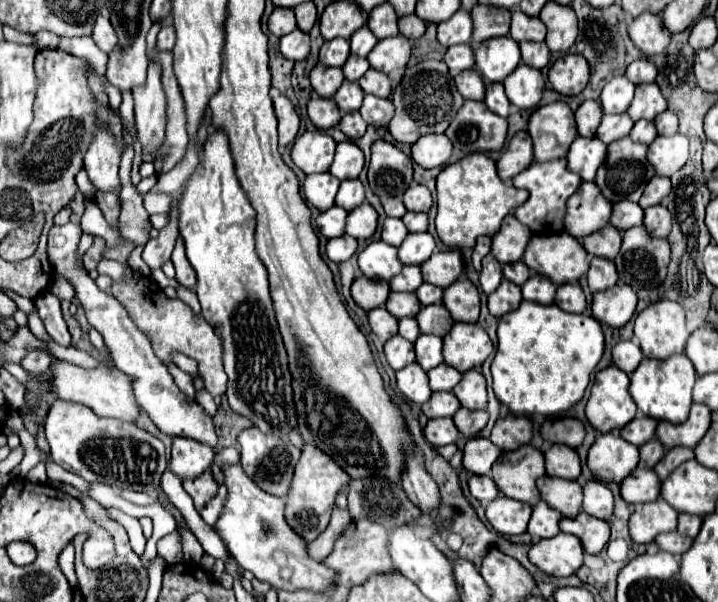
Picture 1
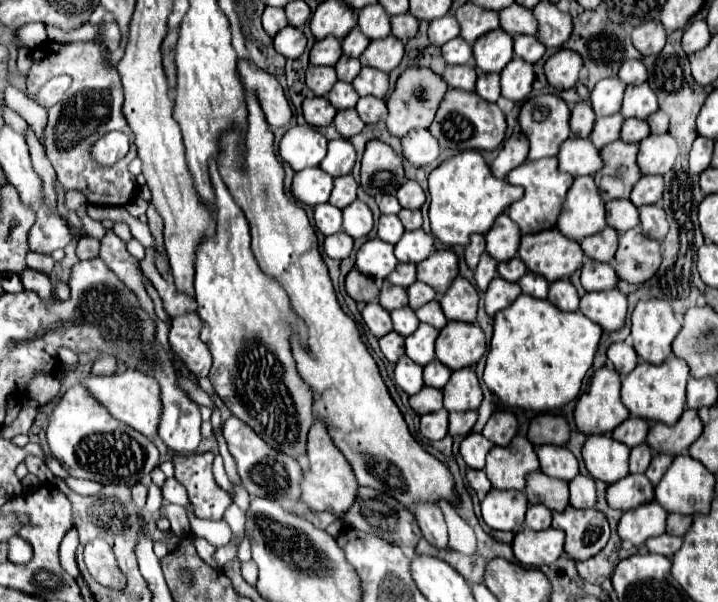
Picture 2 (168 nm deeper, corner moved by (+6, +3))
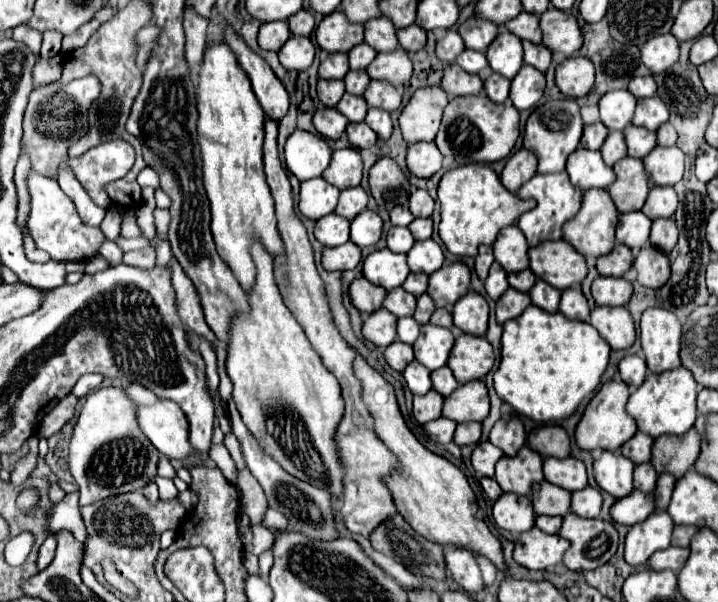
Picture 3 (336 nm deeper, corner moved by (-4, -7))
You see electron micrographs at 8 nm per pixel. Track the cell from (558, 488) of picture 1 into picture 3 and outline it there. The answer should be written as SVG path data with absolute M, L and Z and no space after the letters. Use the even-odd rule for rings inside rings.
M547 480L533 484L533 510L547 516L565 516L571 510L571 492ZM537 488L541 488L537 492Z

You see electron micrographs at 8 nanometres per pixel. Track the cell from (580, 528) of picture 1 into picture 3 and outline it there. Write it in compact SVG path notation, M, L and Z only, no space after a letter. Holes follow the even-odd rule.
M569 512L563 516L559 534L571 542L569 552L563 556L569 570L595 570L617 552L617 530L613 522L601 518L587 520Z

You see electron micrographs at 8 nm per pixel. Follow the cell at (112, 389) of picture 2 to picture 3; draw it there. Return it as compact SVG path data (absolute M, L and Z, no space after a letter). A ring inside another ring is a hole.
M159 398L155 404L137 406L137 422L163 456L185 458L193 452L187 444L187 418L173 400Z

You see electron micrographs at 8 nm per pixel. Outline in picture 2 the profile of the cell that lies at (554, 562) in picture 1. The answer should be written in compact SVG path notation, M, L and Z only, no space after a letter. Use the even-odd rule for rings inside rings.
M523 528L515 532L511 548L519 562L527 566L543 566L543 564L553 564L563 554L563 542L565 534L561 530L547 528L537 532Z

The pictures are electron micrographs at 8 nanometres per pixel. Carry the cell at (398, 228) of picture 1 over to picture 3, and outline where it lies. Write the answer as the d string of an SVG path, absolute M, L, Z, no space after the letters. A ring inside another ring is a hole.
M393 226L387 234L387 248L391 252L409 252L411 246L415 244L409 228L399 228L399 226Z

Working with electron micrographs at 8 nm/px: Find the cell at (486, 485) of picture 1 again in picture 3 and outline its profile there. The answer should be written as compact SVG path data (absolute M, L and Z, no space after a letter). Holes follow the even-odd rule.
M481 478L481 488L485 490L485 494L489 496L491 502L497 500L497 498L503 494L503 490L499 488L499 484L497 484L493 478Z

